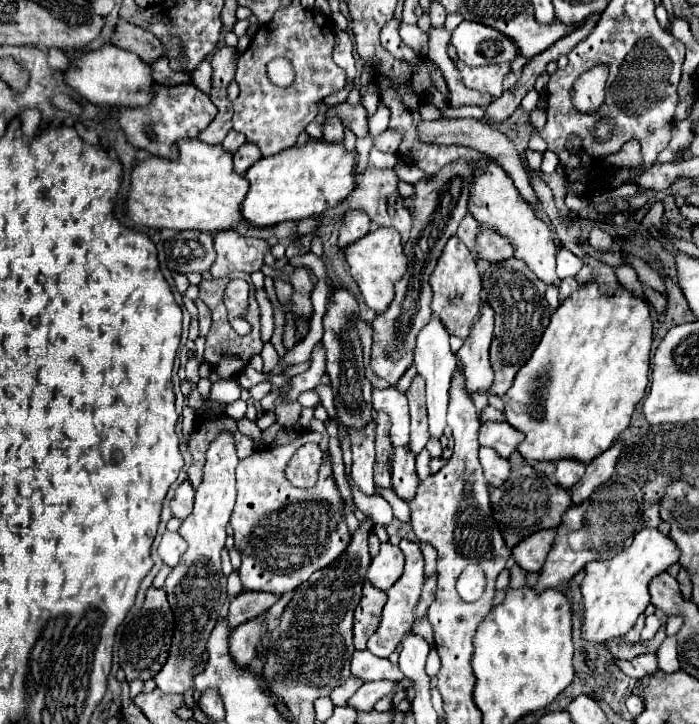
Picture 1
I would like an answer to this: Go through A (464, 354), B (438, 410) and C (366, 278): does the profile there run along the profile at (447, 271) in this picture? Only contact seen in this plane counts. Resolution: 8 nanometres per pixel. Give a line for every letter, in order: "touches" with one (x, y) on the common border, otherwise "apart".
A: touches (477, 315)
B: touches (442, 322)
C: apart

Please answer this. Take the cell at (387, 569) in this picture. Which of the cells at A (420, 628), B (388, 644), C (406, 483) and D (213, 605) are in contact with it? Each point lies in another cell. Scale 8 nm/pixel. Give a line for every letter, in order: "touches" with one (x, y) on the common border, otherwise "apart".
A: apart
B: touches (403, 569)
C: apart
D: apart

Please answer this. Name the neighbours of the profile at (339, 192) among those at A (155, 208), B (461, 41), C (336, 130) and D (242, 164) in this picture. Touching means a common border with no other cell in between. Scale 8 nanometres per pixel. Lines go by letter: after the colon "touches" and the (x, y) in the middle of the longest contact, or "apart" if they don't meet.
A: touches (246, 195)
B: apart
C: touches (332, 141)
D: touches (252, 164)

